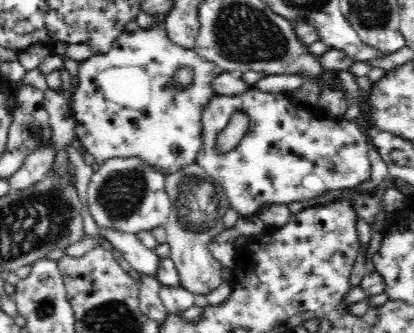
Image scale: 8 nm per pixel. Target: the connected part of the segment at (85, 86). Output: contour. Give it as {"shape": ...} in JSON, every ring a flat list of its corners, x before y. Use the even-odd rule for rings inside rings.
{"shape":[[156,17,157,21,154,23,154,26,150,28,138,28,136,32,122,32,118,38,112,42,109,51,106,54,91,54,90,58,86,60,79,61,78,63,78,74,76,76,77,88,72,91,72,96,69,98,69,103,71,106,71,112,75,115,76,128,75,133,82,142,83,148,94,156,95,162,99,165,102,164,108,158,128,158,128,156,135,156,140,160,143,160,146,164,149,164,152,168,162,171,164,174,174,174,178,170,182,170,184,166,188,166,195,162,198,152,202,148,202,112,210,98,215,95,214,87,212,87,212,82,218,74,223,73,216,63,207,62,202,57,199,57,196,54,194,49,186,49,182,46,176,46,170,38,168,37,165,26,162,23,162,17],[188,68,194,73,194,82,191,82,190,86,186,86,182,90,182,93,178,93,176,86,173,84,173,76,177,70]]}

